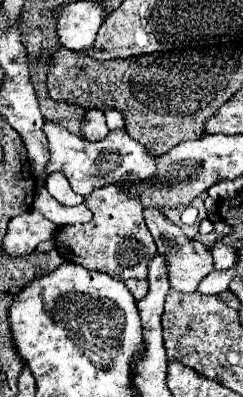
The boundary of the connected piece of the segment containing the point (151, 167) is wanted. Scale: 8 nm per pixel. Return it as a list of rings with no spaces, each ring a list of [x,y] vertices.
[[[44,122],[44,134],[50,146],[50,160],[44,170],[46,172],[44,180],[52,172],[62,172],[70,182],[72,190],[80,196],[90,196],[96,188],[102,188],[102,186],[138,182],[138,180],[148,182],[156,176],[154,154],[140,142],[132,142],[126,130],[112,130],[106,140],[88,142],[84,138],[78,138],[76,134],[70,134],[66,128],[62,128],[56,122]]]

